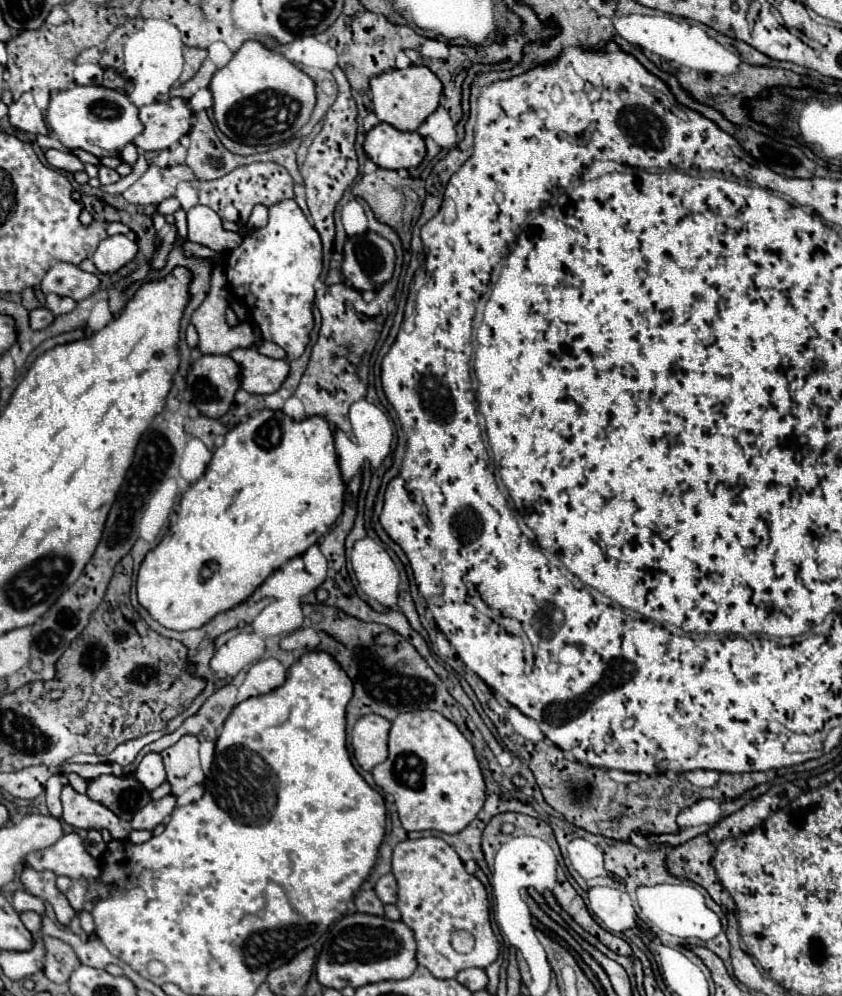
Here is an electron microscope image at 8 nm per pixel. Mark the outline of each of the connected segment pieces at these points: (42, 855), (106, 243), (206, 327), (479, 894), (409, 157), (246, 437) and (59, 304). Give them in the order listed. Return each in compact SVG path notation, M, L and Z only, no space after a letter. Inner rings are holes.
M66 833L54 845L30 853L26 865L36 871L48 869L72 881L100 877L100 863L86 851L78 833Z
M114 235L100 241L98 249L94 251L94 265L100 273L116 273L120 267L130 263L138 253L136 241L126 235Z
M214 267L212 279L210 279L210 293L208 293L206 301L204 301L204 303L194 311L194 315L192 315L192 325L196 327L196 331L198 331L198 335L200 335L198 349L200 349L202 353L224 355L224 353L230 353L230 351L234 351L234 349L248 349L248 347L252 347L252 345L258 347L258 345L262 343L262 333L260 333L260 329L258 329L254 323L245 321L236 327L230 327L230 325L226 323L226 309L229 305L227 300L229 288L222 267Z
M438 837L406 839L394 847L392 875L398 881L396 907L402 921L414 931L418 943L418 963L438 979L452 979L468 967L488 967L500 953L500 943L492 933L488 895L476 875L464 869L458 853ZM456 929L466 929L474 935L472 947L454 951L450 937Z
M378 123L366 133L366 155L382 169L418 167L426 155L424 139L418 133L404 133L388 123Z
M262 409L254 415L250 415L244 423L238 423L234 429L230 429L224 435L224 443L220 447L216 447L214 457L204 473L202 479L198 479L194 485L190 485L190 489L182 495L180 499L180 509L178 509L178 521L174 527L170 527L168 535L162 537L162 541L156 545L156 549L148 551L148 555L144 557L138 577L136 577L136 595L138 595L138 603L164 627L174 629L174 631L190 631L190 629L198 629L202 627L206 621L210 621L212 617L216 617L222 611L228 611L240 603L244 603L262 583L264 579L274 573L278 567L282 567L286 561L290 561L292 557L302 555L310 545L314 545L338 519L338 515L342 513L342 499L344 499L344 481L340 475L340 467L338 467L338 459L336 459L336 449L334 449L334 429L332 425L324 419L324 417L306 417L304 421L294 421L288 415L284 415L282 411L270 411L270 409Z
M54 293L46 295L46 307L54 313L54 315L64 315L64 313L70 313L76 309L76 301L70 299L70 297L58 297Z

